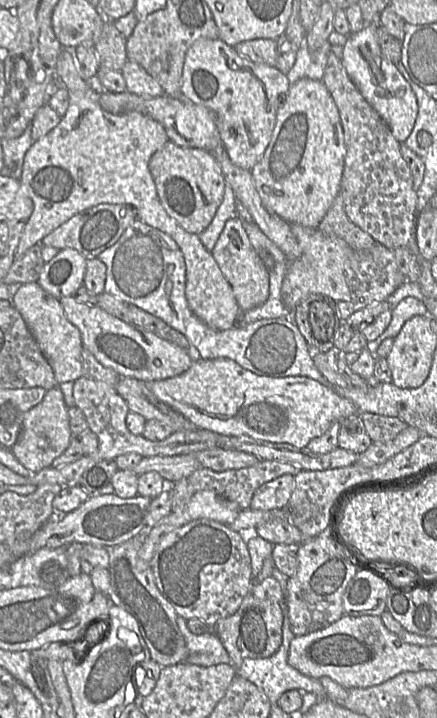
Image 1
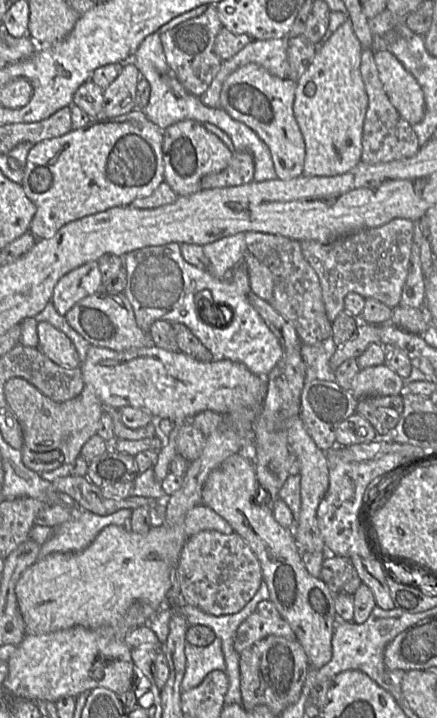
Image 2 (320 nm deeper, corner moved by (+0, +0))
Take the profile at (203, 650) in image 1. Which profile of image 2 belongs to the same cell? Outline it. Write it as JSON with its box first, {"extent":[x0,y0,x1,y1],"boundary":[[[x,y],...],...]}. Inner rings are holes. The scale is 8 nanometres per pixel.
{"extent":[181,637,226,691],"boundary":[[[216,637],[208,646],[185,645],[186,670],[181,682],[182,691],[198,686],[214,670],[226,672],[221,640]]]}

